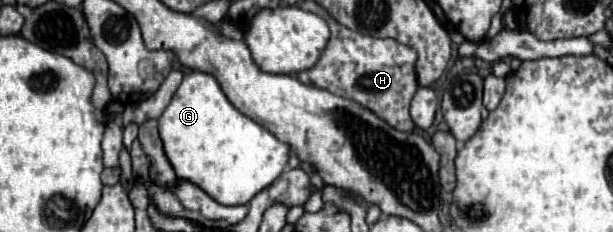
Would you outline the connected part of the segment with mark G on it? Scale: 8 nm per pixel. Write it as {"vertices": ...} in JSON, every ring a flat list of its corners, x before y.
{"vertices":[[204,72,184,76,168,108,158,118,158,130,176,176,196,184,226,206,248,204,254,194,282,174,290,158,290,146,238,112,220,90,216,78]]}

